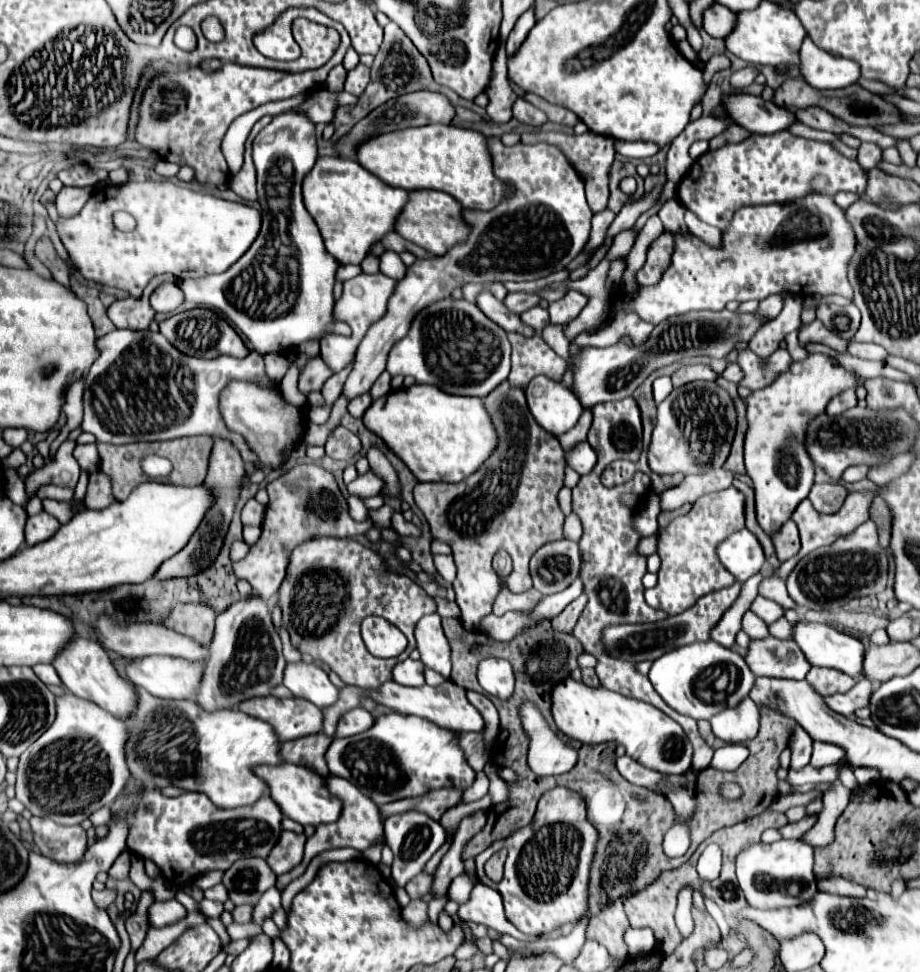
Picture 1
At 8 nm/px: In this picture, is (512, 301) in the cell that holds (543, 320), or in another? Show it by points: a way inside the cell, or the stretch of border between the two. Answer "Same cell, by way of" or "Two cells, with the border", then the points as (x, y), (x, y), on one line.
Two cells, with the border (520, 315), (522, 314), (522, 312), (525, 312), (526, 310), (533, 308), (534, 306), (540, 305)

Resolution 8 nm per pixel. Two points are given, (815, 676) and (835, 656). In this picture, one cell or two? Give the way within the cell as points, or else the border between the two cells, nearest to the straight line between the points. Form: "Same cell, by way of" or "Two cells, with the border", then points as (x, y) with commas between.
Two cells, with the border (811, 666), (835, 668), (840, 672), (844, 672), (844, 674), (848, 674), (848, 676), (851, 676), (852, 678), (854, 678), (854, 680), (857, 681)

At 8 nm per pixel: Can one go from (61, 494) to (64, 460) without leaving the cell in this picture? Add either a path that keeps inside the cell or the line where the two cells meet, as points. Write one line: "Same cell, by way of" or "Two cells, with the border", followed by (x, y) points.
Two cells, with the border (37, 496), (37, 493), (39, 492), (39, 487), (48, 484), (55, 484), (74, 489)

